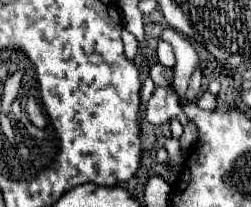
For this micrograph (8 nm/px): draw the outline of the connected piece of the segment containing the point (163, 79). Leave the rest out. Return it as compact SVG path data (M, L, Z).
M153 64L153 66L149 68L149 76L151 76L151 80L155 82L155 86L167 88L167 86L171 86L171 82L173 82L173 72L165 72L159 64Z

